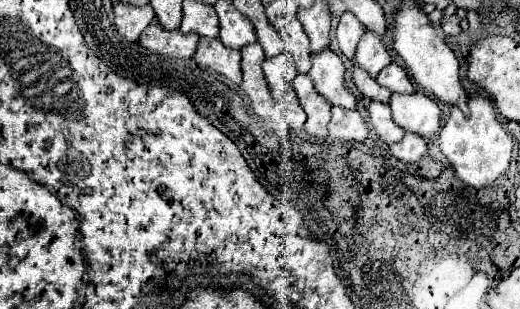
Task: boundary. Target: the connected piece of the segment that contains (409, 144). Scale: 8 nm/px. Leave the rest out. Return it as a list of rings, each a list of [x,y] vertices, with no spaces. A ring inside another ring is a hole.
[[[406,132],[404,138],[402,138],[402,142],[400,144],[392,144],[390,150],[392,150],[392,154],[398,160],[402,160],[406,164],[416,164],[416,162],[422,160],[422,156],[426,154],[428,146],[426,146],[426,140],[422,136]]]

